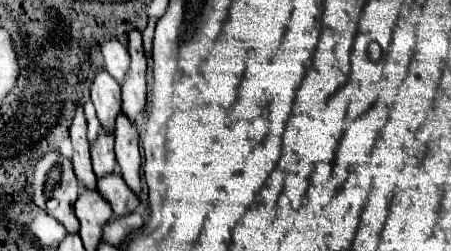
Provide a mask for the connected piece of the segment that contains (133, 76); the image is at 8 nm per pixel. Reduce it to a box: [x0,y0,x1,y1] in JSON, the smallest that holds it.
[123,32,147,122]

